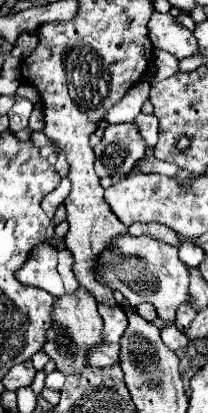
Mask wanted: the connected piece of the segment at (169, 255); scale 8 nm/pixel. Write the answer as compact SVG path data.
M125 234L125 236L117 236L113 248L101 252L101 256L99 256L99 280L105 280L105 284L109 284L113 290L121 290L125 300L131 306L139 306L143 302L153 304L159 318L163 322L171 324L171 322L175 322L175 310L179 308L179 304L183 304L187 300L189 272L187 272L187 266L177 256L177 246L169 246L169 244L155 240L155 238L149 238L149 236L133 238L133 236Z

